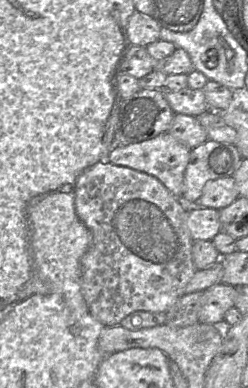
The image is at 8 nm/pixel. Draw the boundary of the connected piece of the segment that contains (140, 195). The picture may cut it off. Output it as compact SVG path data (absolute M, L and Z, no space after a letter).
M98 162L84 170L75 184L75 212L79 220L92 234L89 249L80 260L81 291L90 314L107 327L120 325L120 322L135 311L167 313L185 294L186 287L196 268L192 260L192 238L187 227L187 204L175 197L157 178L133 169L113 165L109 162Z

